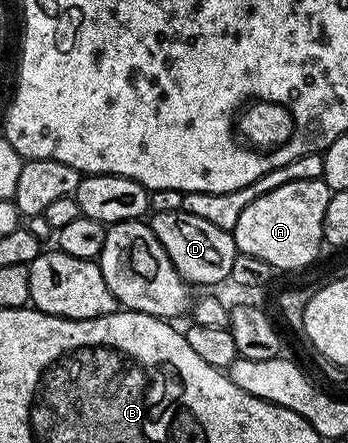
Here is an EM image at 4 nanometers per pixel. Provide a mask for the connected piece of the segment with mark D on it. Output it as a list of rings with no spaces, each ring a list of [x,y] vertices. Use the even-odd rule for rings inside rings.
[[[183,210],[156,213],[152,218],[151,226],[155,237],[159,237],[159,245],[163,245],[167,257],[171,257],[171,265],[175,265],[186,284],[202,283],[205,289],[209,289],[212,283],[229,279],[231,265],[235,265],[235,257],[239,254],[230,232]]]

